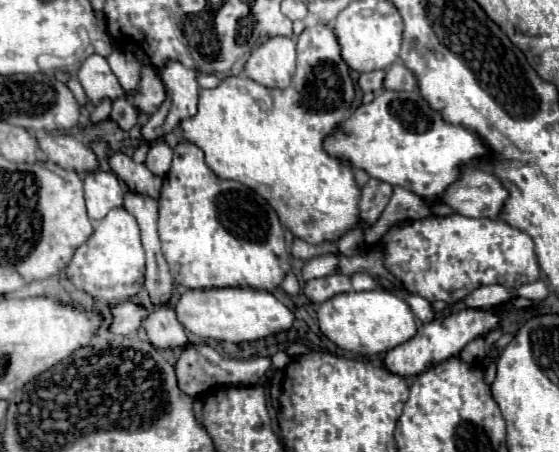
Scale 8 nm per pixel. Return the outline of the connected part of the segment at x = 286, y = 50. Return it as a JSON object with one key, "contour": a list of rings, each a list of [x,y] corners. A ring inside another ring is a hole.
{"contour":[[[272,37],[252,51],[244,75],[264,87],[288,87],[296,69],[296,43],[290,37]]]}

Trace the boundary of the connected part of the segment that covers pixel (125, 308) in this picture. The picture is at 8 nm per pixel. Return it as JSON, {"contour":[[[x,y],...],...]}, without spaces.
{"contour":[[[122,303],[112,307],[112,315],[114,315],[114,323],[112,323],[112,331],[116,335],[128,335],[136,329],[140,329],[144,317],[148,315],[148,311],[142,305],[134,305],[134,303]]]}

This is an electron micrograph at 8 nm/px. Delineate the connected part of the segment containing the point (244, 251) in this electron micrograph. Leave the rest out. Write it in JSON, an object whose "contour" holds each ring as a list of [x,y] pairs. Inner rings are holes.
{"contour":[[[190,141],[174,147],[174,159],[158,199],[162,253],[176,283],[186,289],[252,287],[274,291],[290,271],[284,227],[264,197],[238,181],[224,181],[206,165],[204,153]]]}

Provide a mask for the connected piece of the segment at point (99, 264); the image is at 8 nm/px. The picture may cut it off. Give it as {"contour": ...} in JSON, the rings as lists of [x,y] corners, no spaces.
{"contour":[[[124,207],[112,209],[94,229],[92,237],[76,251],[66,267],[66,275],[74,287],[98,299],[128,299],[144,289],[144,249],[140,243],[140,229]]]}

